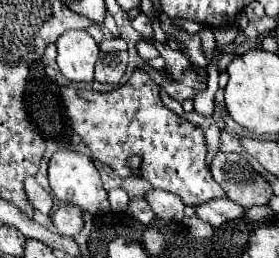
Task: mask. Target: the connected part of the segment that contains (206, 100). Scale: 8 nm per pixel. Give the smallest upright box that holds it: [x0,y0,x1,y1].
[194,61,218,117]

